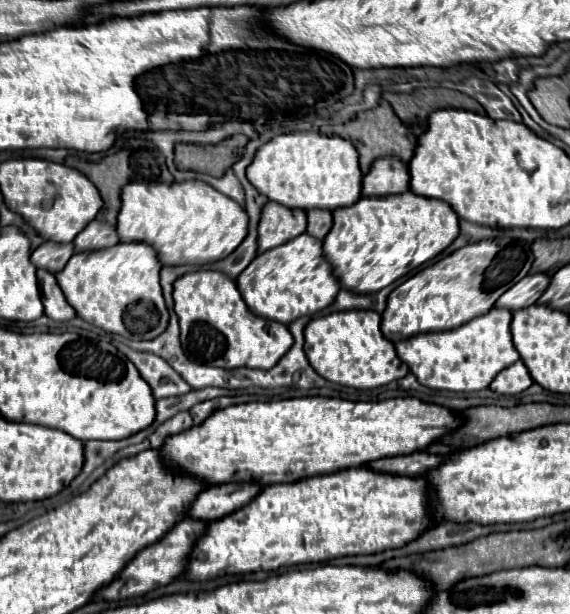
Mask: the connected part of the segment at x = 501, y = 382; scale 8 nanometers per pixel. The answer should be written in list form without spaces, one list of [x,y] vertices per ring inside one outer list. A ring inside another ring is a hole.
[[[516,361],[512,367],[508,367],[496,375],[490,389],[500,395],[518,395],[524,389],[528,389],[532,383],[534,381],[532,381],[528,369],[524,367],[524,363]]]

